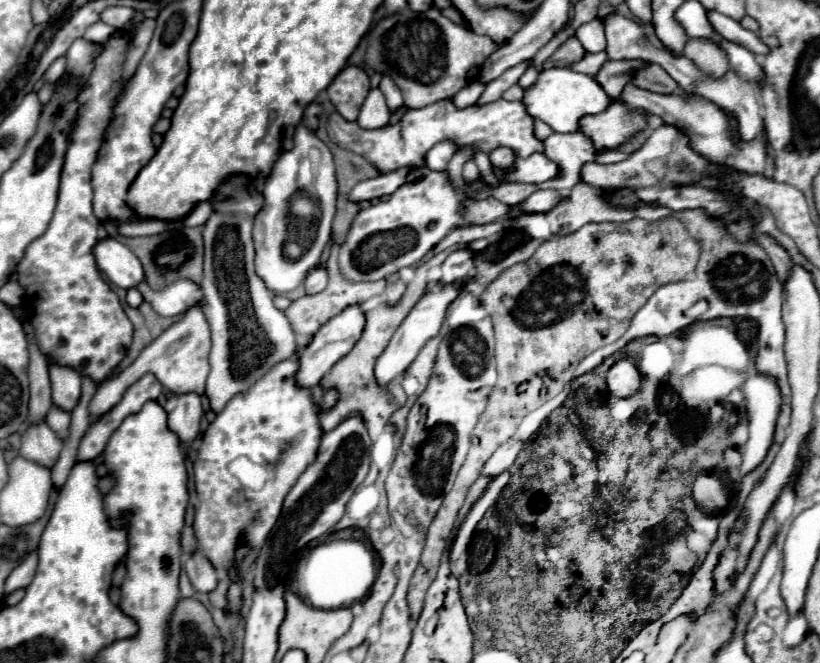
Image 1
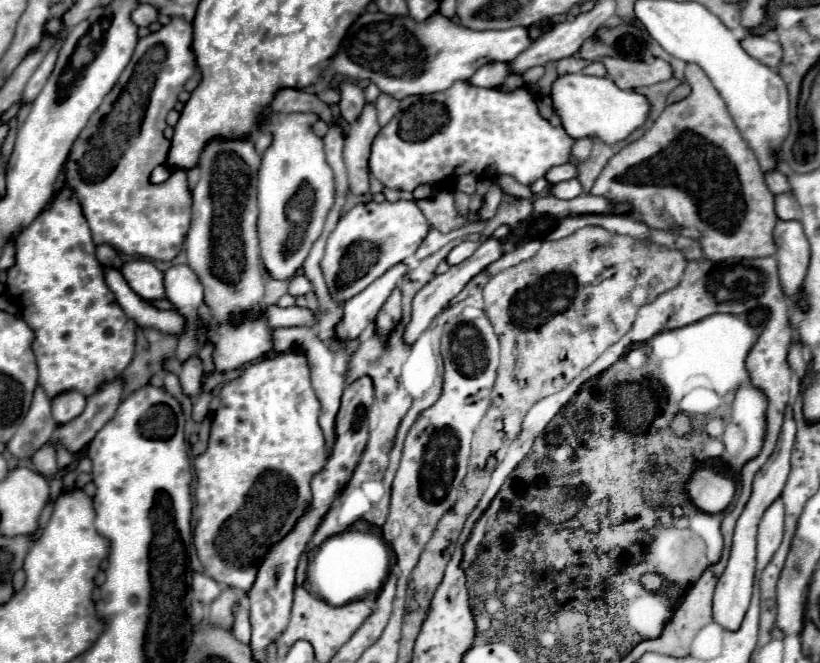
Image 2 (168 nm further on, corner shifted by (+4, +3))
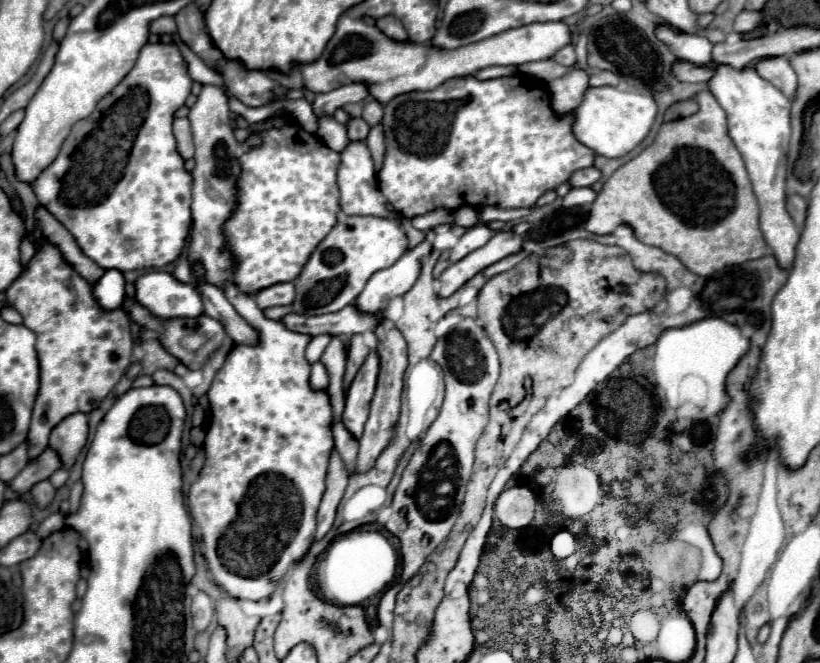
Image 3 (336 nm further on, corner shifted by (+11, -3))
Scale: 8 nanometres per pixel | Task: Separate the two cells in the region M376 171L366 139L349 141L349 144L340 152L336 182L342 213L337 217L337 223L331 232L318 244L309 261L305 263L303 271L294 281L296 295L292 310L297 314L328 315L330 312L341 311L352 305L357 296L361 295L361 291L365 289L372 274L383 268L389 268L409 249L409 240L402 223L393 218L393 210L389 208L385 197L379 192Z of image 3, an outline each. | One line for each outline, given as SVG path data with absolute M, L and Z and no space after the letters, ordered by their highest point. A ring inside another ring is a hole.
M366 139L349 141L349 144L340 152L340 163L336 176L342 213L393 218L393 210L389 208L385 197L379 192L376 171Z
M340 213L331 232L318 244L294 281L296 295L292 310L305 315L328 315L330 312L341 311L361 295L372 274L389 268L405 255L407 249L407 233L398 220Z

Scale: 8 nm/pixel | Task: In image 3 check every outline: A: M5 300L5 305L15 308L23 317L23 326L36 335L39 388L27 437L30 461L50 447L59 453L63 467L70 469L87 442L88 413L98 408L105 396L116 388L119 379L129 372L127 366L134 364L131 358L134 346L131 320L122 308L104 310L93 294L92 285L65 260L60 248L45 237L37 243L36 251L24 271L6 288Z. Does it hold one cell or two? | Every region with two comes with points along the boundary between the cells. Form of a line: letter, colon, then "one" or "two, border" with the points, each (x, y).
A: two, border (87, 413), (76, 411), (69, 413), (62, 419), (48, 434), (49, 446)

